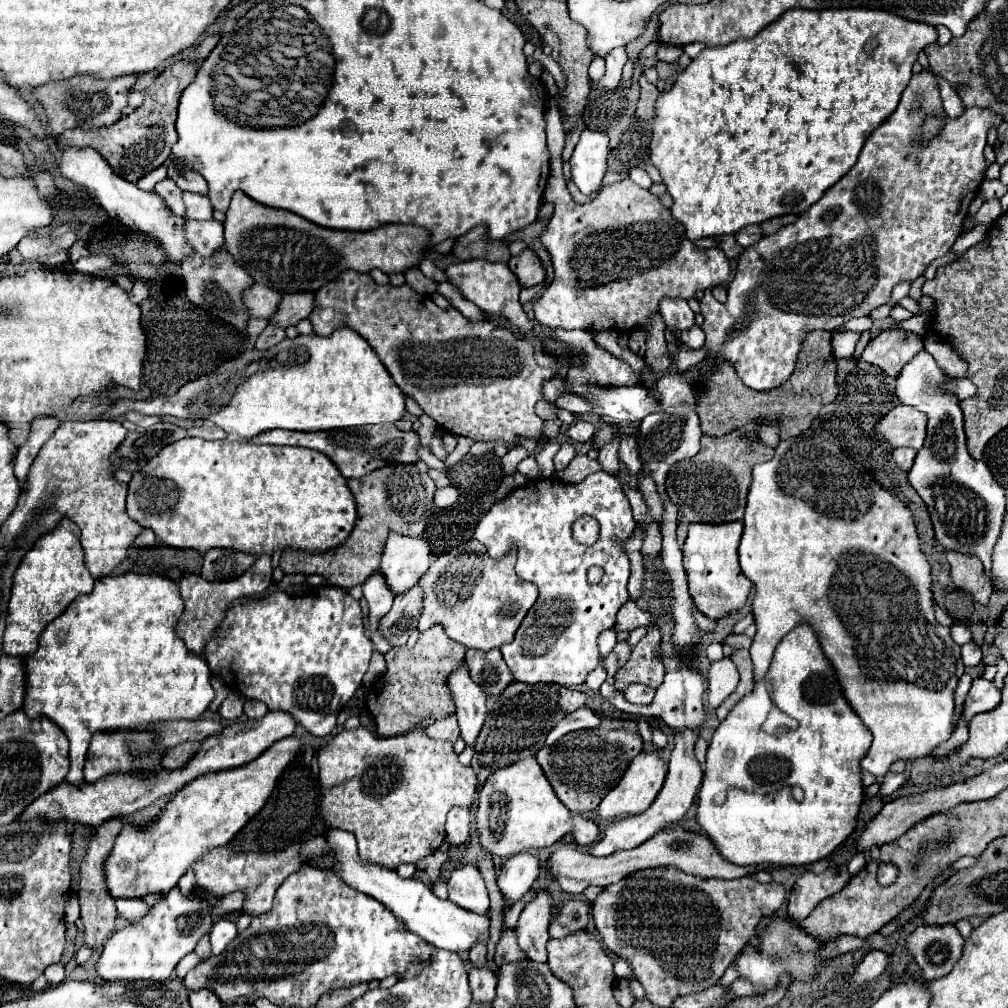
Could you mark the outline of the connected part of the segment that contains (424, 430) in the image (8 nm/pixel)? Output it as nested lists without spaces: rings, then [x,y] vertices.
[[[420,415],[420,423],[422,423],[422,427],[418,429],[418,435],[420,435],[420,439],[422,439],[422,447],[430,449],[430,439],[432,439],[432,435],[434,435],[436,421],[434,421],[432,417],[428,417],[428,415]]]

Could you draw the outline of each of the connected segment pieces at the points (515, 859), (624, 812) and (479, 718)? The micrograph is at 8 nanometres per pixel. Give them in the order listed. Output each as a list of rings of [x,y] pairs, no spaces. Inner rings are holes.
[[[518,853],[512,855],[500,869],[500,875],[496,879],[504,899],[508,903],[520,901],[534,885],[540,873],[540,861],[530,853]]]
[[[644,751],[642,755],[638,755],[630,763],[630,767],[624,773],[624,777],[620,779],[620,783],[602,799],[602,803],[596,807],[596,815],[602,821],[616,821],[622,817],[632,817],[636,813],[644,813],[652,805],[652,801],[656,799],[658,791],[662,789],[664,775],[666,775],[666,763],[662,761],[660,753],[658,751],[650,751],[650,753]]]
[[[462,665],[450,675],[448,687],[456,703],[456,719],[460,725],[460,737],[464,739],[466,747],[472,747],[488,715],[486,693],[476,683],[472,683],[466,665]]]

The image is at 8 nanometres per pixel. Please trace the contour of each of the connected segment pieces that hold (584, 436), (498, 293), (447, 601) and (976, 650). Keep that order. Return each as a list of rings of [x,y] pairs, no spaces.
[[[576,421],[576,423],[568,429],[568,437],[570,437],[572,441],[580,441],[580,443],[590,441],[590,439],[594,437],[594,433],[596,433],[596,427],[594,427],[592,423],[588,423],[588,421]]]
[[[476,259],[476,261],[462,261],[462,263],[456,263],[456,265],[450,265],[448,271],[450,275],[450,283],[456,285],[460,289],[460,293],[472,301],[474,305],[478,305],[484,313],[488,313],[490,317],[506,317],[510,319],[512,325],[516,325],[520,329],[522,335],[528,335],[530,329],[532,329],[532,323],[528,321],[526,313],[522,311],[522,305],[518,301],[518,293],[520,293],[520,283],[516,279],[516,275],[510,271],[508,263],[490,263],[490,261],[482,261],[482,259]]]
[[[470,539],[450,553],[438,555],[426,575],[418,581],[426,595],[418,629],[426,631],[440,623],[452,641],[480,651],[510,643],[538,597],[538,589],[532,583],[522,581],[516,575],[514,565],[516,549],[510,549],[500,561],[494,561],[476,539]]]
[[[974,641],[962,645],[962,659],[964,659],[964,665],[966,665],[966,667],[976,667],[976,665],[982,661],[982,651],[980,651],[980,647],[978,647]]]

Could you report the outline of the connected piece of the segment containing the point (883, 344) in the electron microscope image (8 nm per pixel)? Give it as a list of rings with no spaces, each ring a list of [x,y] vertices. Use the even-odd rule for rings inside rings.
[[[892,327],[882,331],[866,345],[862,361],[880,367],[890,377],[898,377],[902,367],[922,349],[924,349],[924,339],[918,333]]]

